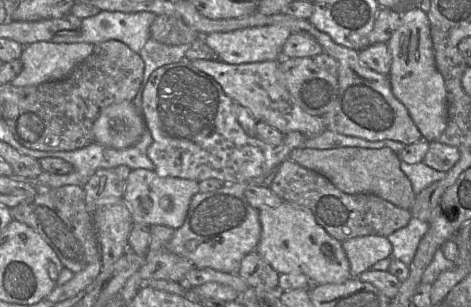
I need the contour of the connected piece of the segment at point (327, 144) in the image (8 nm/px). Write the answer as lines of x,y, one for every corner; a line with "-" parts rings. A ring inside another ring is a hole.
327,128
316,137
307,139
306,142
304,143
304,147
315,149
332,149
337,147
350,147
350,146
371,149
388,147
398,154
401,150
404,149
406,145
401,142
390,139
383,139
380,141
369,141
359,137
353,137
336,133

